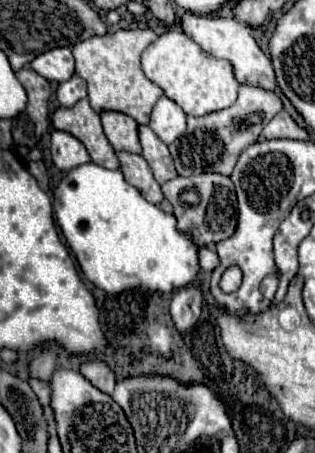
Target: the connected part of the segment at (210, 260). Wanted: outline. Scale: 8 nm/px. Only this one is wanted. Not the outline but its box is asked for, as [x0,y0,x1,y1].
[201,247,219,271]

